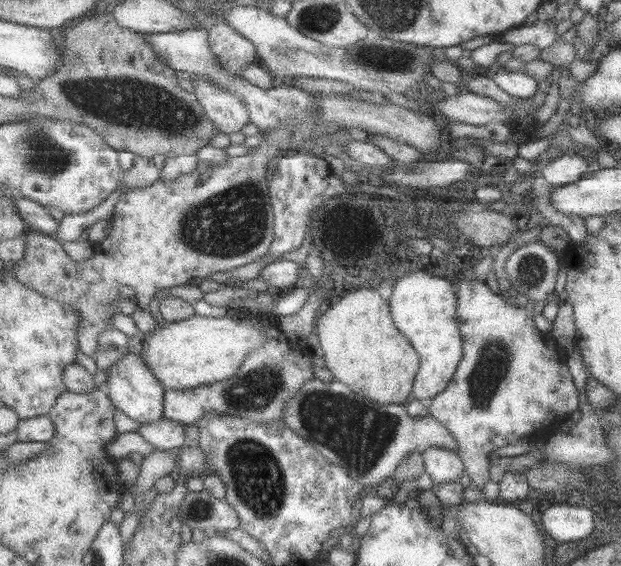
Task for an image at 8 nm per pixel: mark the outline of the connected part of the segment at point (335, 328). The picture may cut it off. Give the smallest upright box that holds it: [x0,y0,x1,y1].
[316,286,421,403]

